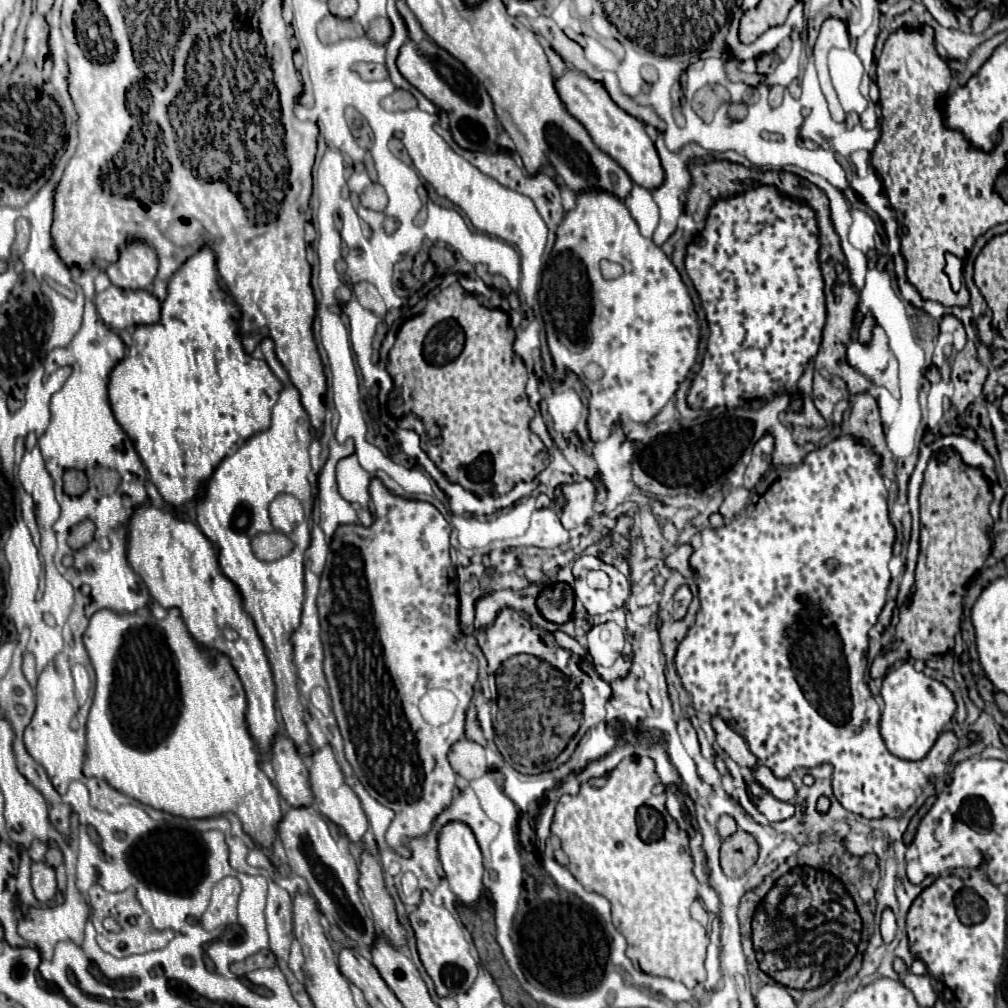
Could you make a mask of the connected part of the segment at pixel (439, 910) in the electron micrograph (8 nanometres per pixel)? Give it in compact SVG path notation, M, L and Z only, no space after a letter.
M428 890L422 892L422 902L408 916L418 942L418 954L420 960L428 972L428 976L434 980L436 994L438 996L456 996L460 992L468 992L478 976L478 964L470 954L470 942L466 940L462 924L442 906L436 906L432 902L432 896Z

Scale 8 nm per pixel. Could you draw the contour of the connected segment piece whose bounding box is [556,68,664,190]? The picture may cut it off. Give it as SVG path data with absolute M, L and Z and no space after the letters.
M568 68L566 74L556 80L556 88L558 88L558 94L560 94L566 110L588 130L594 144L600 150L604 150L610 158L614 158L628 172L628 176L632 178L634 184L638 184L646 190L654 190L654 188L658 188L658 184L662 184L664 172L662 172L660 156L656 152L654 142L646 134L644 124L638 118L620 110L610 100L608 92L604 90L602 84L586 78L584 74L578 74L574 68Z

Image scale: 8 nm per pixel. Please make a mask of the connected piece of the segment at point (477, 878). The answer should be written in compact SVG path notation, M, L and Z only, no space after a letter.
M450 822L440 832L438 840L438 854L444 872L448 874L448 884L452 892L456 894L456 900L468 908L476 906L484 892L484 866L482 866L482 852L478 848L478 842L472 834L472 830L462 822Z

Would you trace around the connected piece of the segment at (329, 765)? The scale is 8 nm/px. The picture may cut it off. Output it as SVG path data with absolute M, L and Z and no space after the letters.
M330 746L316 750L312 754L312 766L310 766L310 784L312 784L312 792L314 792L314 808L318 808L318 812L322 812L328 820L334 820L334 824L338 824L338 828L342 828L342 832L346 832L346 838L356 844L358 848L362 846L362 838L368 830L368 820L366 814L360 806L358 796L352 792L352 788L344 782L342 770L334 760L334 752Z

